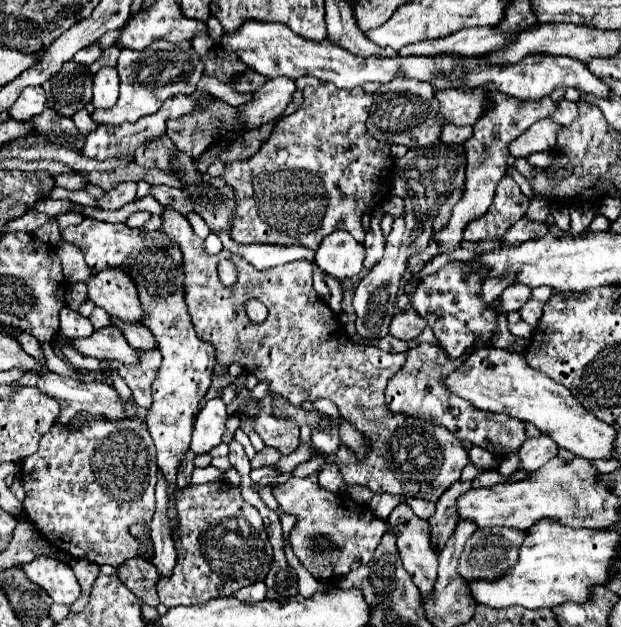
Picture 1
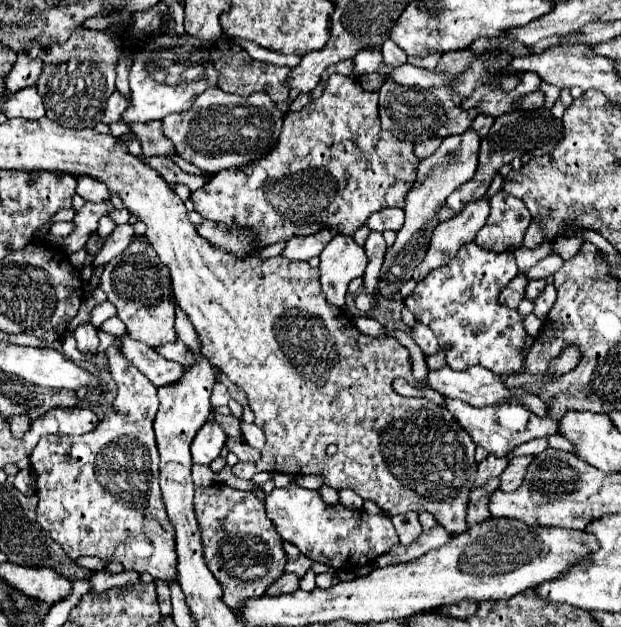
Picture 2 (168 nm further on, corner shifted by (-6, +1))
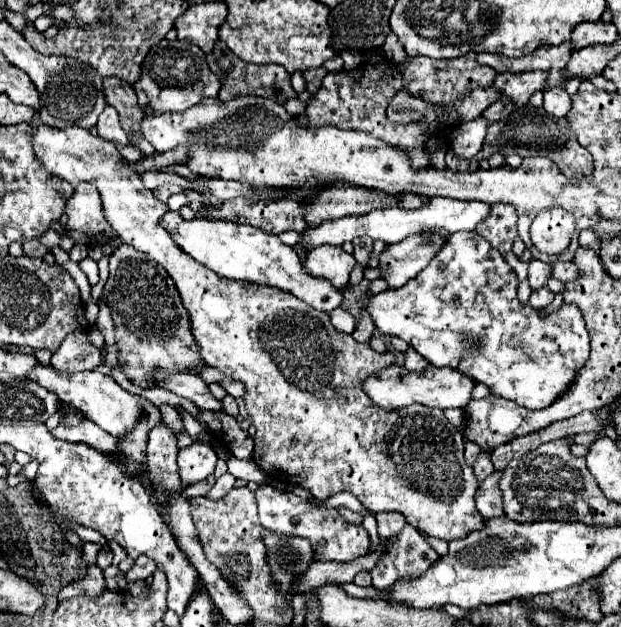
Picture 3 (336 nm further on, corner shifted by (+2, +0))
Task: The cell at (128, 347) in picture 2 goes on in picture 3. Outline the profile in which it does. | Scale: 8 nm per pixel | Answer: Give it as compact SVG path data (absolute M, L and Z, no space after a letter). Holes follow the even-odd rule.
M156 371L154 379L164 389L170 389L172 393L176 393L180 397L186 397L188 401L192 401L200 409L222 411L222 401L218 401L210 393L210 389L202 381L202 377L198 377L194 373L164 373L164 371Z

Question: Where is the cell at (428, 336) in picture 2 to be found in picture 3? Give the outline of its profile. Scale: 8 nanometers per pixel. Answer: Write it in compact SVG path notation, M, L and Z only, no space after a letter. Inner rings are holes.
M410 347L410 349L406 351L406 363L404 363L404 367L410 369L410 371L422 371L422 369L428 367L428 361Z

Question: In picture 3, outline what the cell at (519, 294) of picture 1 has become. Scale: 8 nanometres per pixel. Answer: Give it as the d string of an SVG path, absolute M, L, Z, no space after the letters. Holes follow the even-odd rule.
M532 259L530 261L530 273L528 273L528 281L530 281L530 287L532 289L540 289L546 285L546 281L550 279L550 265L548 263L542 263L542 261L536 261Z

